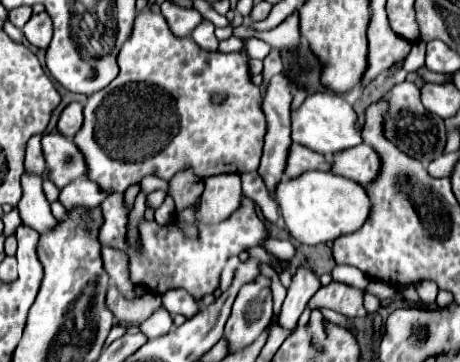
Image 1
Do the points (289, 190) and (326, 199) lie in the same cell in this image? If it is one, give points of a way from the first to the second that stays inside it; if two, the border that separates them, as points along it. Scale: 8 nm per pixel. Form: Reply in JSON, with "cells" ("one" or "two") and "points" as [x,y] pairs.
{"cells":"one","points":[[307,195]]}

